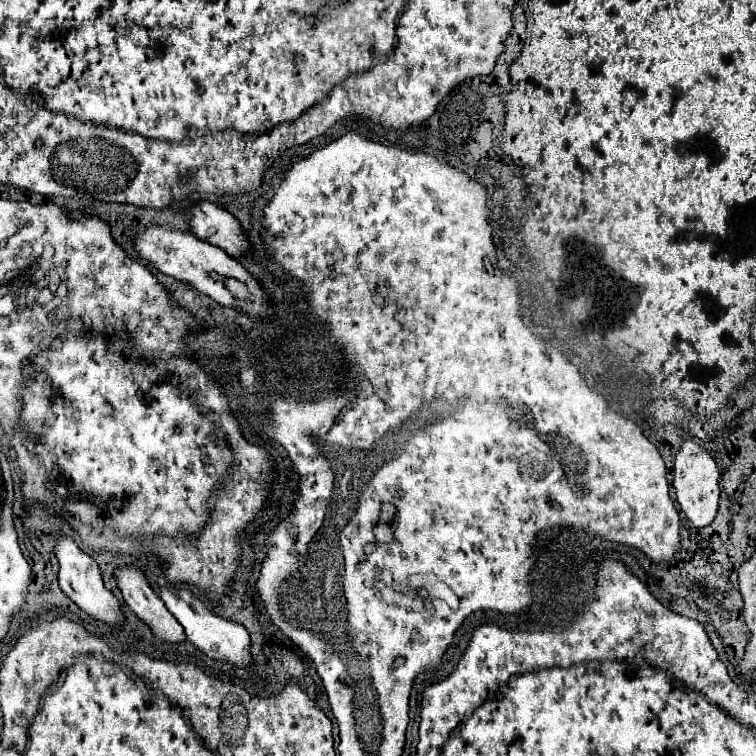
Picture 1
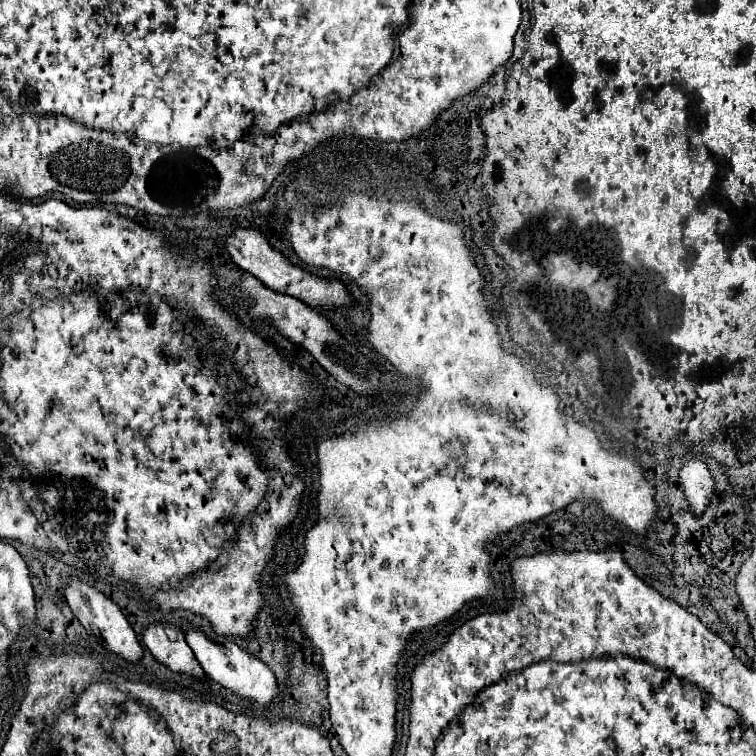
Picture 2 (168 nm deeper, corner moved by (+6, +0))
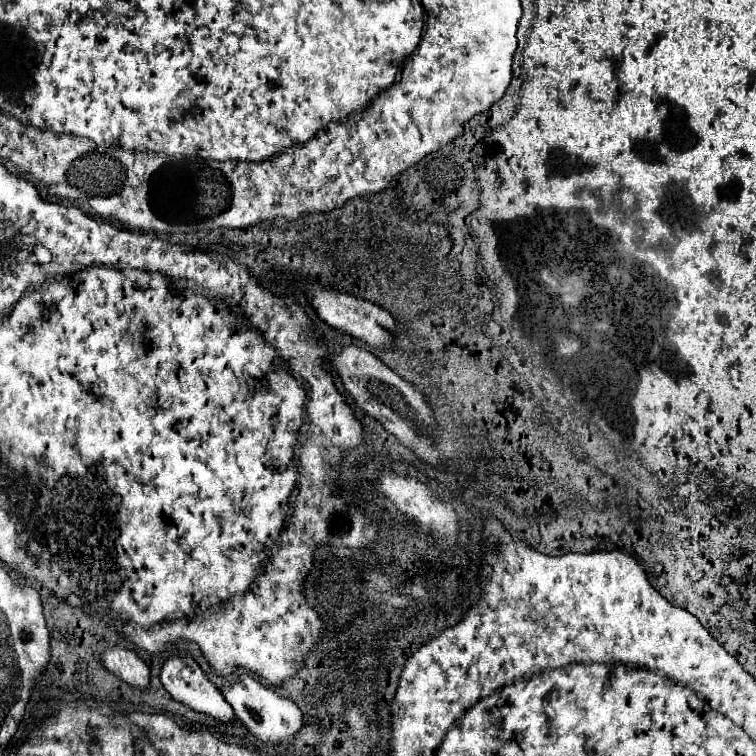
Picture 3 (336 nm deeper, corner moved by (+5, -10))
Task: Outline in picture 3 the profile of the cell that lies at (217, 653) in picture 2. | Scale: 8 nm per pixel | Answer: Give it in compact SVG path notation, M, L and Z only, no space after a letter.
M241 676L241 682L235 682L233 686L227 686L221 690L221 694L225 696L225 700L233 706L235 716L247 726L247 730L257 736L261 742L273 746L279 744L291 736L295 736L301 726L303 726L303 714L299 710L299 706L279 694L275 694L271 688L263 686L261 682L257 682L251 676Z

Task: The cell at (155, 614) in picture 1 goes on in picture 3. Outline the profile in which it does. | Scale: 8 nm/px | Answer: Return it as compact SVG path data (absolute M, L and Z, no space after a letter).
M173 654L171 658L167 658L163 664L163 670L161 670L161 682L163 682L165 690L171 694L171 698L189 706L191 710L213 716L221 722L235 722L237 720L233 708L229 708L229 702L221 696L221 692L213 686L213 682L207 680L203 670L197 666L197 662L189 654Z

